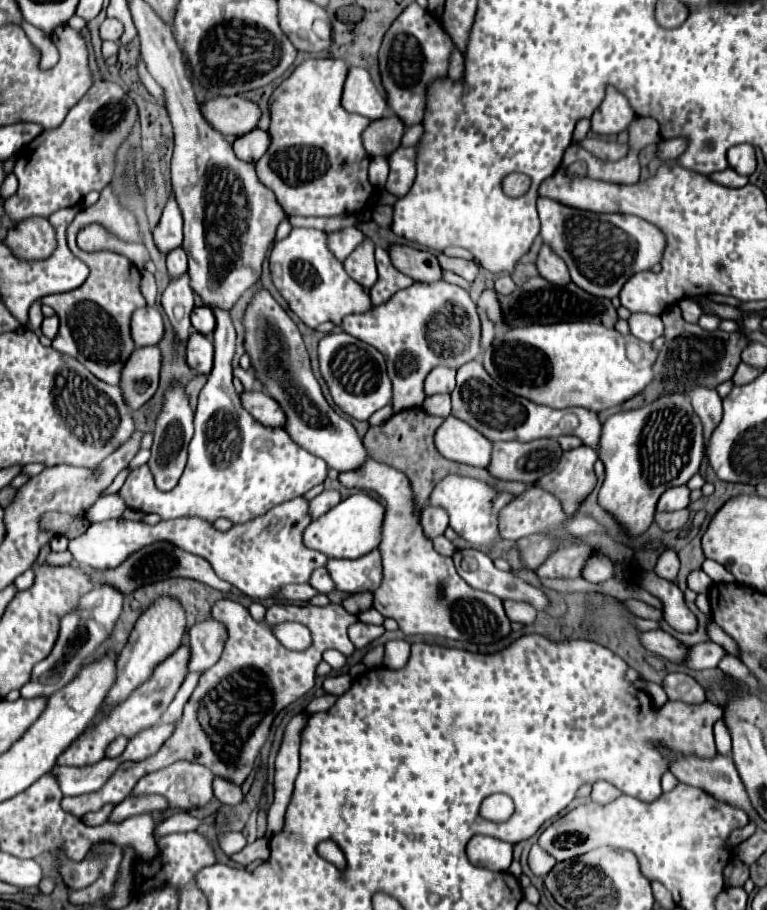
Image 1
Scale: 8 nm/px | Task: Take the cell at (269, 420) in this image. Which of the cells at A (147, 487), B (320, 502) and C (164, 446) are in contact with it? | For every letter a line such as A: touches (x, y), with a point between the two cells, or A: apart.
A: touches (256, 418)
B: apart
C: apart

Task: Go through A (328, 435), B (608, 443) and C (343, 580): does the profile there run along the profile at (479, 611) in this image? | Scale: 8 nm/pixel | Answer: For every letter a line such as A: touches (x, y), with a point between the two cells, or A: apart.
A: touches (356, 468)
B: apart
C: touches (382, 570)

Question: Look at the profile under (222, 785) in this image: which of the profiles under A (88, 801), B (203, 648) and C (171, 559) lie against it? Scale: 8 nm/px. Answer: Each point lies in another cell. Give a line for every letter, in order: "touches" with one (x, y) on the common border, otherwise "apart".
A: touches (227, 780)
B: apart
C: apart

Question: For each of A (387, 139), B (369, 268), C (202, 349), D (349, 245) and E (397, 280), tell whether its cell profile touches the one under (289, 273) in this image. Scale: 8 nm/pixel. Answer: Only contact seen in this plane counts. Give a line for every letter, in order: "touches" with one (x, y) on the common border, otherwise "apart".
A: apart
B: touches (353, 278)
C: apart
D: touches (331, 250)
E: touches (370, 297)

